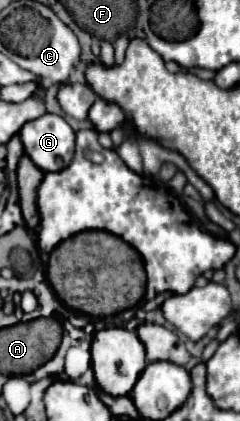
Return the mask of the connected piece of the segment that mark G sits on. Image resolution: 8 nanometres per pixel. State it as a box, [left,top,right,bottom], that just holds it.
[20,115,74,171]

